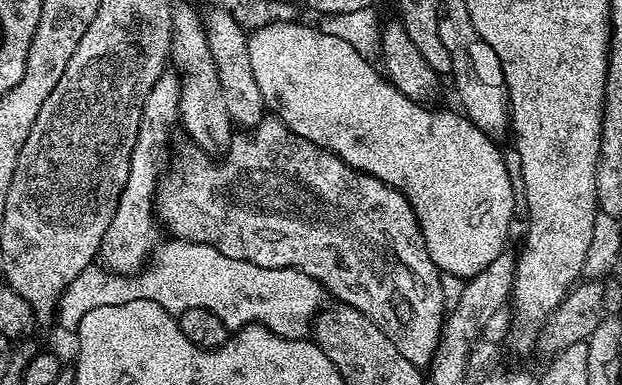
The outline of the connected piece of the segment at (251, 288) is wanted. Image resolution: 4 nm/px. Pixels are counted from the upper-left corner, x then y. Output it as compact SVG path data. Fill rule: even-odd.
M183 239L168 242L162 242L152 252L147 266L140 273L115 275L108 269L90 269L79 273L79 277L75 277L71 285L67 285L57 301L55 323L63 330L73 333L76 332L79 321L83 321L84 315L91 313L91 309L99 309L99 305L123 305L132 299L150 299L163 305L163 309L174 317L187 309L202 307L211 309L211 313L215 313L215 317L219 317L219 321L223 321L223 325L230 329L257 323L260 327L271 329L271 333L288 339L304 339L310 334L313 320L317 318L318 311L322 310L326 302L324 299L327 299L325 288L315 277L307 277L307 273L294 267L260 267L254 263L239 261L235 257L219 253L219 249L209 243L191 243Z

